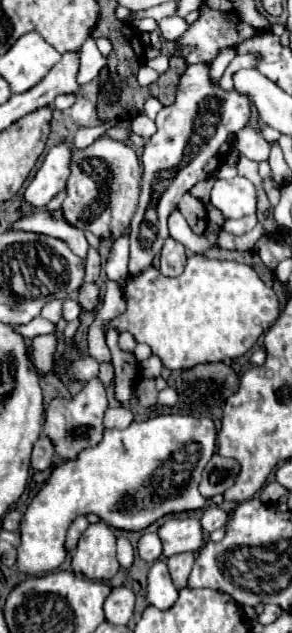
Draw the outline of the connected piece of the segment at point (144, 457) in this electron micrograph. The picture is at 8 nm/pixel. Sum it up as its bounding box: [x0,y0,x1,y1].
[17,415,217,575]

